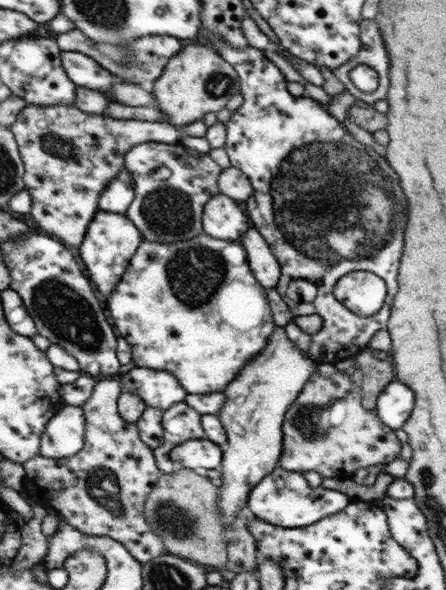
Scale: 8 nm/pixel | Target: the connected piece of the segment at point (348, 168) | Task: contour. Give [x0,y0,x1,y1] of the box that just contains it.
[210,36,408,365]

